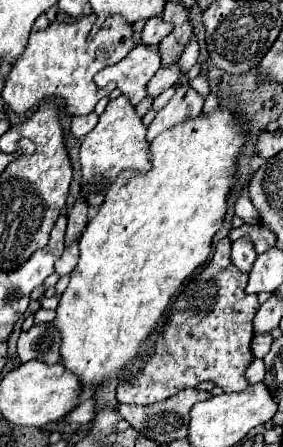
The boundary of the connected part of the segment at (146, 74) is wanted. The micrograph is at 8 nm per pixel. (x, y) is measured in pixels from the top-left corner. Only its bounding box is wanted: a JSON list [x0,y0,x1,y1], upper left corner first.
[94,44,160,104]

